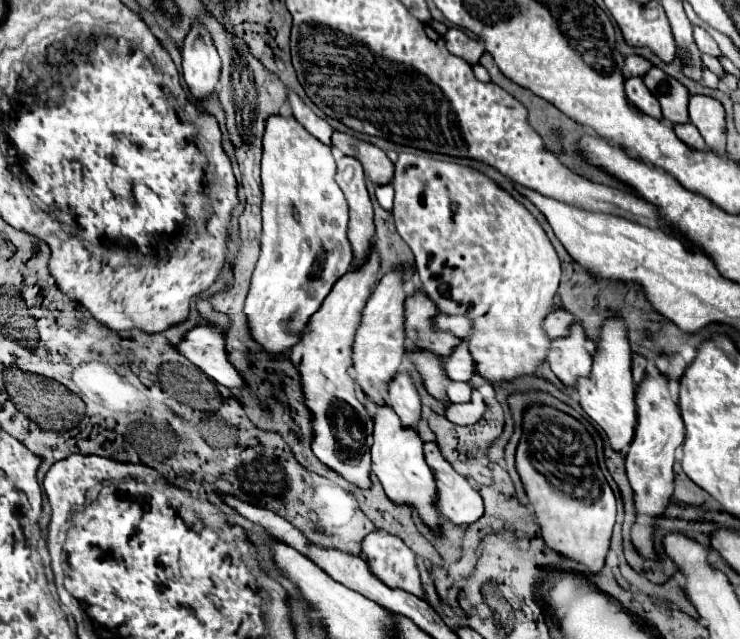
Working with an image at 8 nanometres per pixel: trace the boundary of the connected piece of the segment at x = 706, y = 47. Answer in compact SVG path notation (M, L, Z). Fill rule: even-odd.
M694 27L694 39L696 39L696 45L700 47L702 53L708 53L712 57L722 57L722 51L718 49L716 41L702 27Z

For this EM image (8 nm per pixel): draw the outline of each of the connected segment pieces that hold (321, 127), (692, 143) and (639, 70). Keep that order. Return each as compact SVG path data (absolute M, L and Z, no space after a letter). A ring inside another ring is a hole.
M294 91L288 93L288 101L290 101L290 105L292 105L292 113L294 113L296 121L300 121L300 125L302 125L310 135L314 135L316 139L320 139L324 145L332 145L332 131L334 131L334 129L332 129L326 121L322 121L320 117L316 117L316 115L312 113L312 109L308 109Z
M686 123L686 125L672 125L676 137L680 141L684 141L688 147L696 149L696 151L706 151L706 143L702 139L702 135L696 131L696 127L692 123Z
M630 55L630 57L626 57L626 61L624 61L622 75L624 75L624 79L642 77L650 67L652 67L652 63L646 61L644 57L640 57L640 55Z

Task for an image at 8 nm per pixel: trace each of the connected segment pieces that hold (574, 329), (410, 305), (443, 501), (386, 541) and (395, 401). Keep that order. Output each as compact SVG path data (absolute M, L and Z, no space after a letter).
M578 321L570 327L568 337L552 341L548 363L560 383L566 387L576 385L580 377L590 373L592 357L586 351L586 335Z
M416 291L406 299L404 307L404 331L410 343L420 349L432 351L436 355L450 355L454 347L460 343L452 333L440 331L432 325L432 319L438 315L438 307L424 295L424 291Z
M436 443L424 445L426 463L432 469L438 485L438 509L454 525L472 525L484 515L482 497L472 485L454 471L454 467L442 457Z
M374 531L364 539L364 553L372 573L380 581L384 581L388 587L398 587L424 599L414 561L416 555L404 547L402 539L384 531Z
M396 375L396 379L390 383L388 405L396 411L404 427L416 429L420 421L420 397L416 393L416 387L410 383L408 375Z

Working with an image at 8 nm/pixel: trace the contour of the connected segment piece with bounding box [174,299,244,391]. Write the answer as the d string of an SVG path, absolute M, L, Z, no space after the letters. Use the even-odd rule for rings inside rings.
M198 299L196 305L198 305L198 309L204 311L204 315L210 319L210 327L194 327L194 329L190 329L190 331L184 335L184 339L174 345L176 351L178 351L180 355L184 355L192 365L196 365L202 373L206 373L214 383L224 385L224 387L228 387L228 389L232 389L232 391L244 387L244 379L240 379L240 373L232 367L232 363L228 361L228 355L226 355L226 351L224 351L224 333L220 333L220 331L224 331L226 325L228 325L226 315L216 313L216 311L210 307L210 303L204 301L204 299Z

